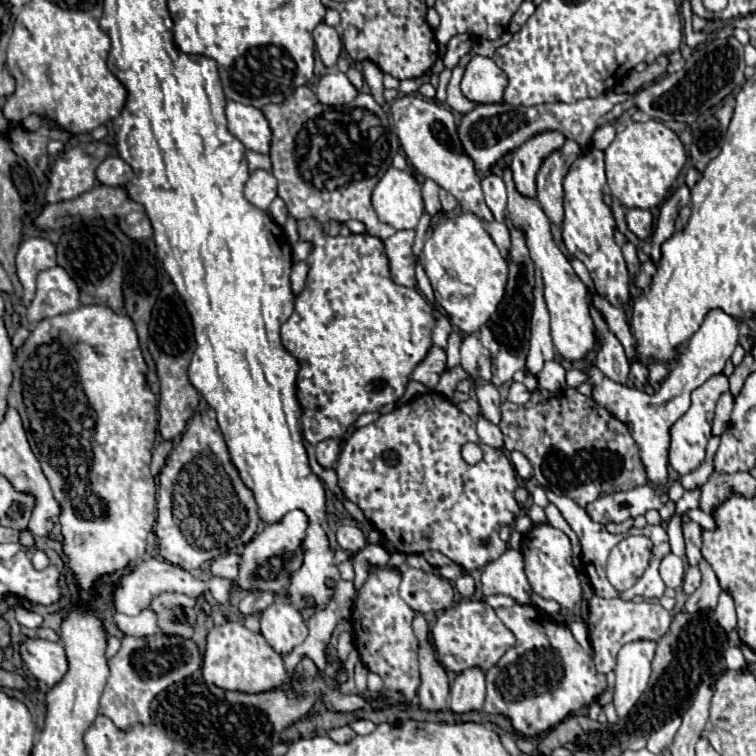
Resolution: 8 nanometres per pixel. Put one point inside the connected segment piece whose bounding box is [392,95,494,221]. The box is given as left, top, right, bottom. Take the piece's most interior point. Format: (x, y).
(427, 131)

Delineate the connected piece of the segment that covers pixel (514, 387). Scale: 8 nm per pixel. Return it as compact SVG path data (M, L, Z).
M512 383L510 385L510 393L508 393L508 401L516 403L516 405L524 405L526 401L530 401L530 391L524 387L524 383Z

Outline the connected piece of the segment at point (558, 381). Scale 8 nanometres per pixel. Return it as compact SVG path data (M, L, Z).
M546 361L546 365L542 367L542 373L538 373L538 385L546 391L558 391L564 389L566 385L566 371L560 363L556 361Z

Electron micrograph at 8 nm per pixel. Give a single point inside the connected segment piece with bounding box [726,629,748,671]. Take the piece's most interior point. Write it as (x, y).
(734, 659)

